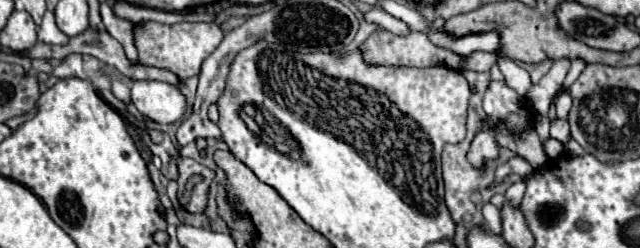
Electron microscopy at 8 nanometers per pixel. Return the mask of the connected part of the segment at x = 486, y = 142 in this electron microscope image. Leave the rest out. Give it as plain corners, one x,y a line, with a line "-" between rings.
493,118
491,124
487,124
473,140
471,150
469,150
469,162
473,166
483,166
485,160
495,160
499,156
499,148
497,148
497,140
495,140
495,128
493,128

